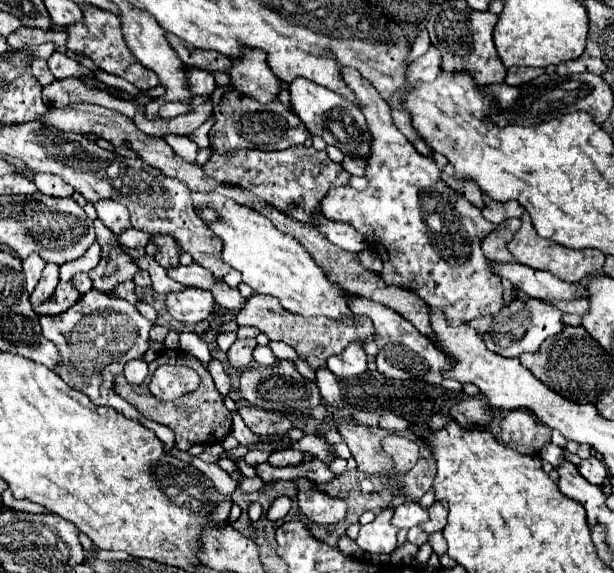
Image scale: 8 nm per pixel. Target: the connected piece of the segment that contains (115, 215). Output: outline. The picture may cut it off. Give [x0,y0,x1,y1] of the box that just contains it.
[95,201,131,235]

